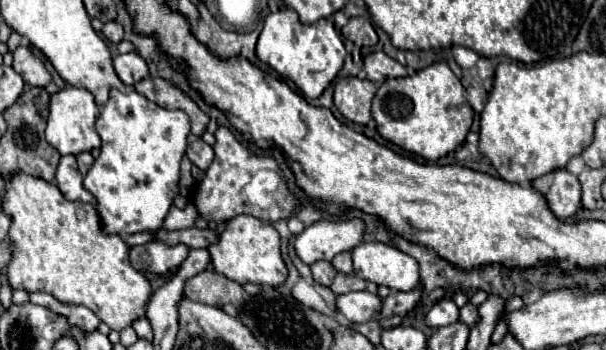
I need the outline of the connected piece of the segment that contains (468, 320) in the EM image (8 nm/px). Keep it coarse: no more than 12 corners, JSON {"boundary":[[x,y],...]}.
{"boundary":[[467,302],[461,308],[461,320],[467,326],[479,322],[477,306]]}

